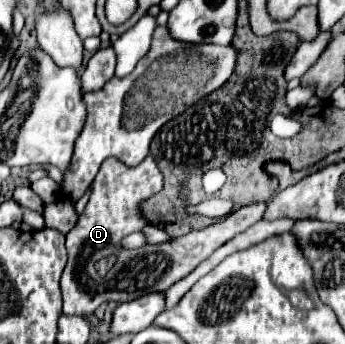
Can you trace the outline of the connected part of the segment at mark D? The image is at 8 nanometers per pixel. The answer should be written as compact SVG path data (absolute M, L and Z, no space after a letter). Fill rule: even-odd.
M147 156L139 166L123 166L123 162L119 162L117 158L107 158L107 162L101 164L99 174L93 180L93 192L91 198L77 222L77 226L67 234L67 252L69 252L69 262L65 266L65 272L61 276L61 290L63 290L63 314L75 314L75 316L89 316L93 314L103 302L129 302L135 300L143 294L149 292L163 292L167 288L171 288L175 282L179 282L181 278L185 278L187 274L191 274L191 270L195 270L203 260L209 258L211 252L215 252L219 246L223 246L225 242L229 242L231 238L235 238L235 234L241 234L243 230L251 228L255 222L259 222L263 218L265 212L265 204L251 204L245 208L235 210L233 214L229 214L223 222L217 222L205 230L197 230L191 232L183 238L173 238L171 242L159 244L159 246L147 246L147 248L139 248L139 250L127 250L123 248L123 238L140 232L147 222L142 215L141 202L155 196L159 190L163 188L163 174L155 162L155 158ZM107 256L115 256L117 262L115 266L107 272L107 276L101 280L101 276L95 270L95 260L107 258Z

